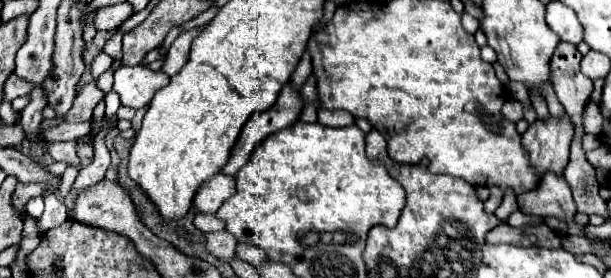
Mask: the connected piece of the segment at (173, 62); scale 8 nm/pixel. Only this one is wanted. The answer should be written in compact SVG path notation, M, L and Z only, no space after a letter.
M198 26L198 28L186 30L186 32L182 32L182 34L174 40L174 44L172 44L170 50L168 50L168 58L166 58L166 62L164 62L164 68L162 68L170 78L176 76L176 74L182 70L182 66L188 62L190 44L192 44L192 40L194 40L196 36L202 34L204 28L206 28L206 26Z

